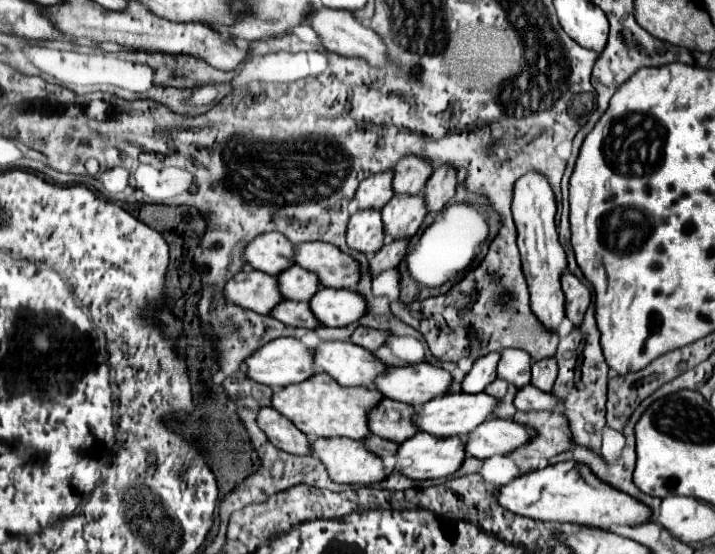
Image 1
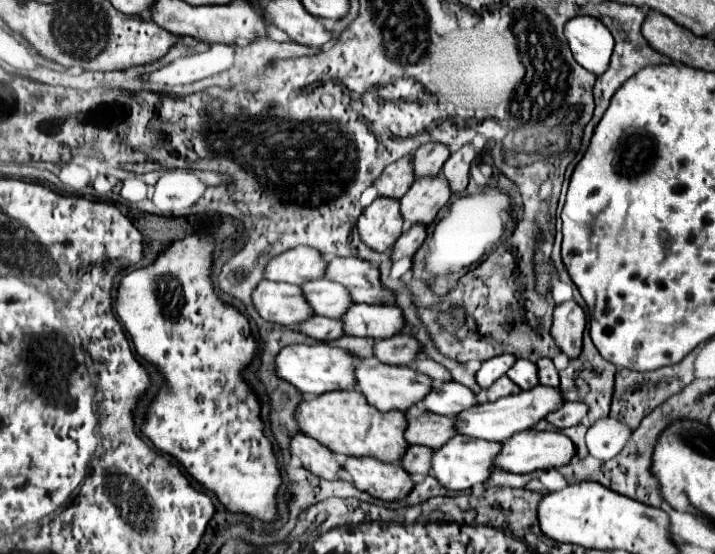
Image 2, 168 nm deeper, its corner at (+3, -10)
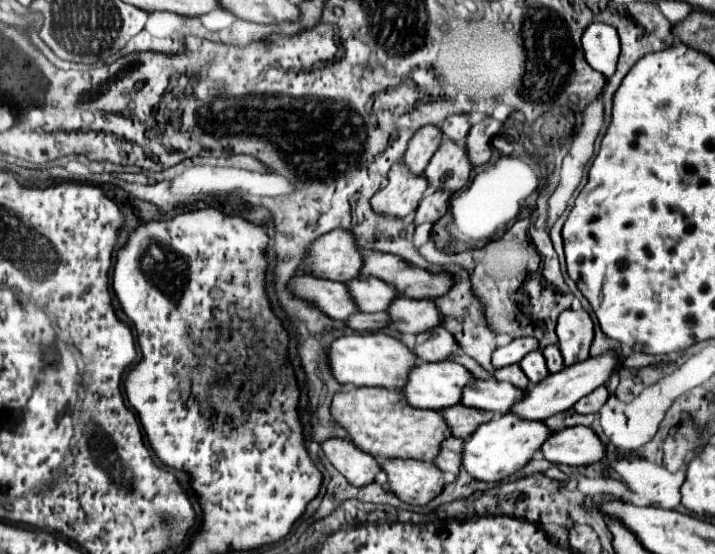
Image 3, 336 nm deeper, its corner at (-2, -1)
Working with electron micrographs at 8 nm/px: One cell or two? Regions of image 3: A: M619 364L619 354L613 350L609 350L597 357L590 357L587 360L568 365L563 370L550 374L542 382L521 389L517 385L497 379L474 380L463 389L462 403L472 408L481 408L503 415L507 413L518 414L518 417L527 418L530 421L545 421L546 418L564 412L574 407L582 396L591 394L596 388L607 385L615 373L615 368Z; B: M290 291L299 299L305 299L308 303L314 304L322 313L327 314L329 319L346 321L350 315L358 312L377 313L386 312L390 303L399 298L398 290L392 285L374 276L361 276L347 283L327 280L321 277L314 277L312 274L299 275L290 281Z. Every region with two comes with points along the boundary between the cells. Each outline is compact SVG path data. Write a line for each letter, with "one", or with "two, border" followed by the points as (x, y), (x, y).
A: two, border (526, 389), (525, 393), (509, 409), (510, 412)
B: two, border (346, 283), (352, 297), (359, 311)

